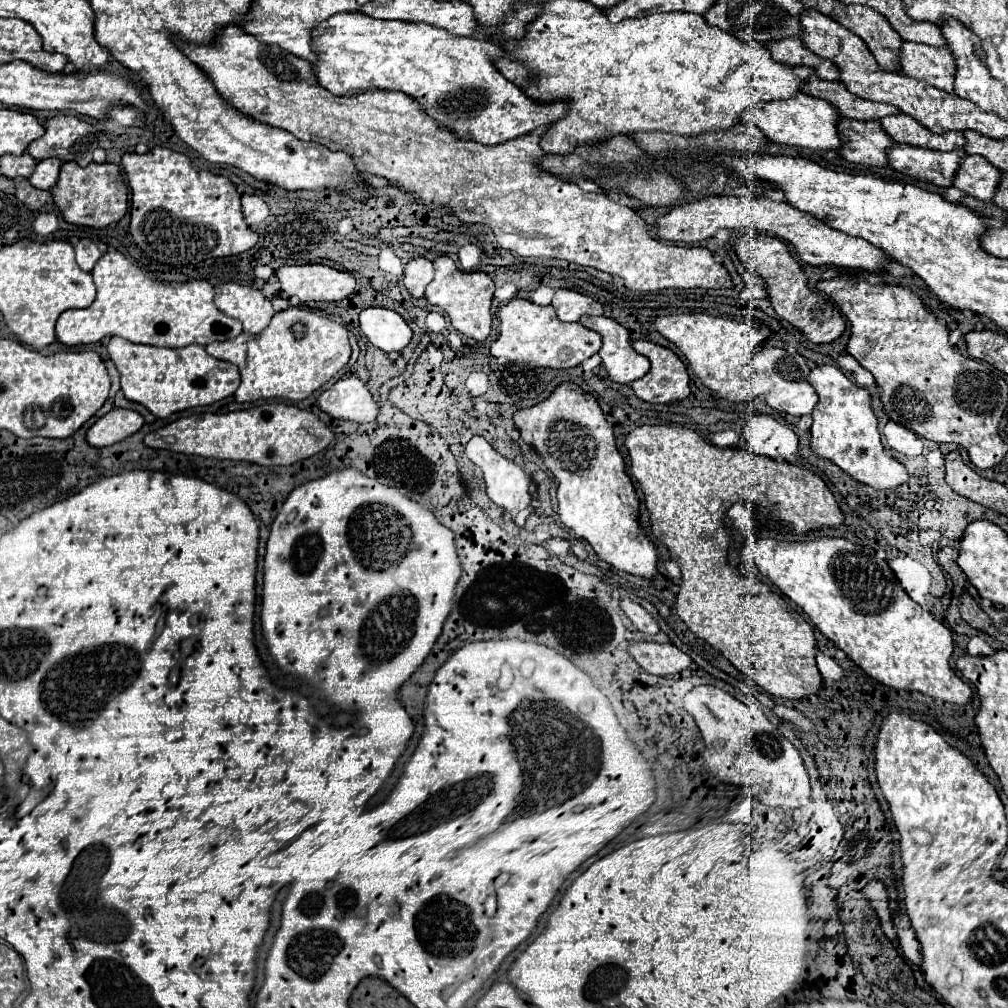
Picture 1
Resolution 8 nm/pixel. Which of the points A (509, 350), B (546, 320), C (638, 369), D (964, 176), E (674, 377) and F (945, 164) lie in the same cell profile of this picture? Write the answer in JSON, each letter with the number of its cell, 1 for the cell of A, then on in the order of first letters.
{"A":1,"B":1,"C":2,"D":3,"E":4,"F":5}

